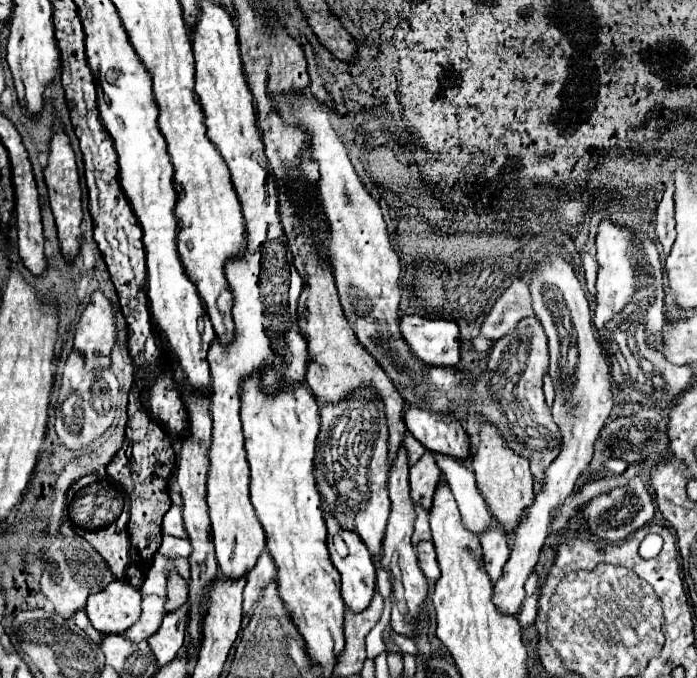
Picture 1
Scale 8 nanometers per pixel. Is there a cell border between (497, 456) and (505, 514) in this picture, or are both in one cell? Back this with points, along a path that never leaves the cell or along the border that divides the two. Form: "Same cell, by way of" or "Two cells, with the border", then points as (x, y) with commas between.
Same cell, by way of (502, 485)

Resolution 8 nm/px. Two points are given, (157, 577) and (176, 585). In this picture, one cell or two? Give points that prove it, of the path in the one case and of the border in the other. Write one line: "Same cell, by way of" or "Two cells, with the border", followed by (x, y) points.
Two cells, with the border (166, 598), (167, 575), (171, 571), (175, 570), (177, 573), (181, 574), (181, 577), (183, 577), (183, 579), (188, 580)

